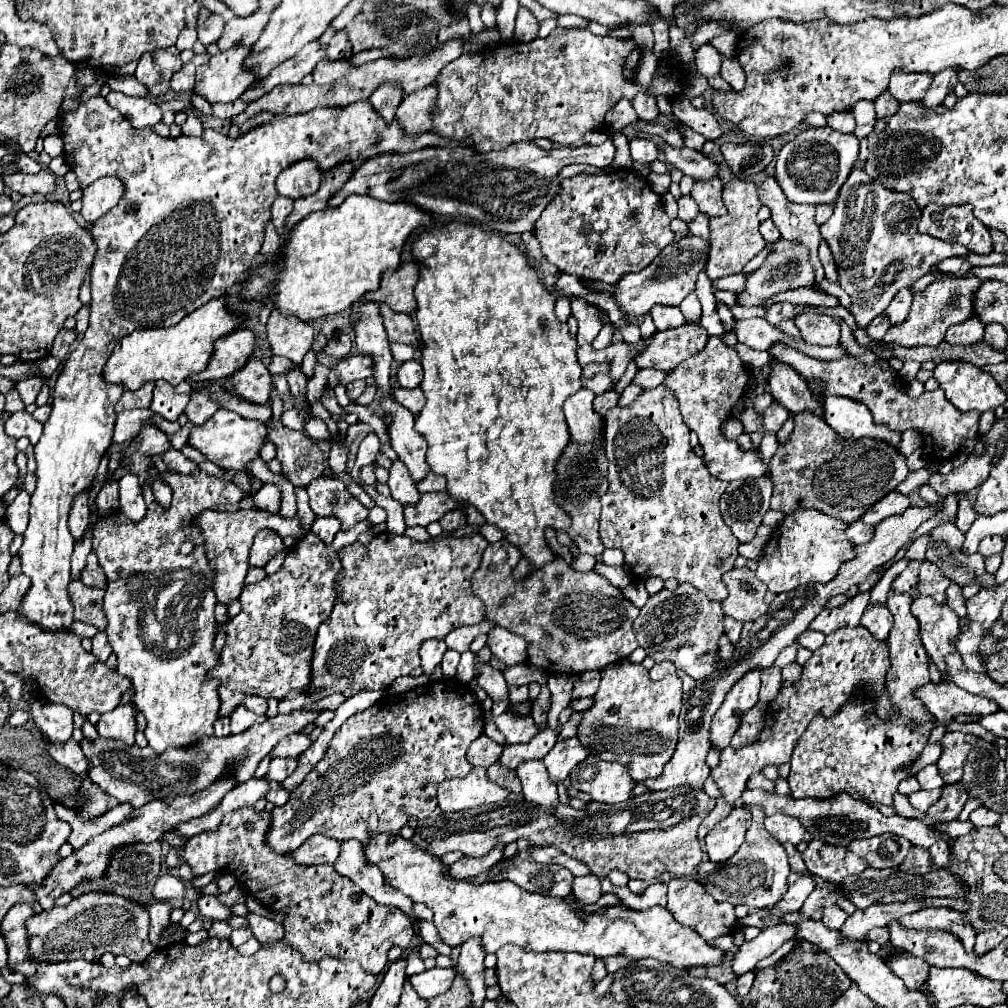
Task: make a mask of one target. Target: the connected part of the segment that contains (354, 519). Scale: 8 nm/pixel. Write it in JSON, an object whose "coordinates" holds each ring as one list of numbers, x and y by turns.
{"coordinates":[[323,475,311,481,307,491,311,497,311,509,315,511,315,515,337,517,341,521,343,531,351,529,359,521,365,521,369,515,369,511,347,491,345,483,335,475,331,477]]}

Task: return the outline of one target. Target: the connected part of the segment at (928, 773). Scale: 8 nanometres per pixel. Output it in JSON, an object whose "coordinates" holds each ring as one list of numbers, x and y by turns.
{"coordinates":[[927,765,925,769,921,769,921,771,917,773,917,781,919,781,921,789,939,789,939,787,945,785,943,779,939,777,937,765]]}

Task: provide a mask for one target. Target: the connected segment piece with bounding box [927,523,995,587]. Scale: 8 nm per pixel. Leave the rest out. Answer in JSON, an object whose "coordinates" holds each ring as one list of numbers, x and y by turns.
{"coordinates":[[941,523,929,531,929,545,927,545,927,559,939,569,943,569,945,577,955,581,957,585,973,583,973,579,981,587,989,587,995,583,995,577,985,571,983,555,975,553,973,557,963,557,963,533,955,523]]}

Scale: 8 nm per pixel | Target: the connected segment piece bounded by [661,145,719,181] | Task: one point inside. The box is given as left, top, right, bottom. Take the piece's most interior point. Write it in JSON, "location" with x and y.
{"location":[691,162]}

